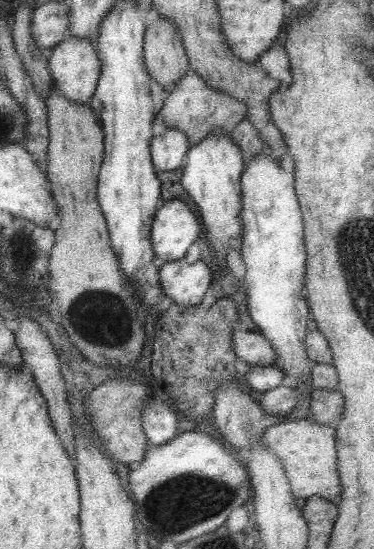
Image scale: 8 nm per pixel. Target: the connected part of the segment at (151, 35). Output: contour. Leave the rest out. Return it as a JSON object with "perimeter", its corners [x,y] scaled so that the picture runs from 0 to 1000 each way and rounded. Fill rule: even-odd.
{"perimeter":[[[422,31],[388,51],[380,104],[398,140],[430,158],[468,153],[505,128],[479,58],[447,33]]]}

